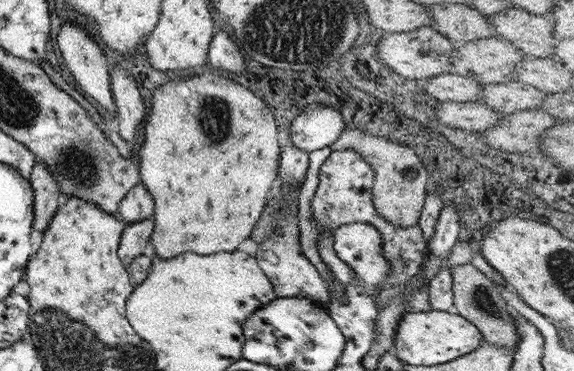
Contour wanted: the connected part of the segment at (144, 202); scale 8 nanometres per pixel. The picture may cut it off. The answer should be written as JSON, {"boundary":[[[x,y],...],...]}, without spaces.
{"boundary":[[[142,183],[133,186],[118,203],[117,212],[124,222],[132,224],[153,216],[153,200]]]}

